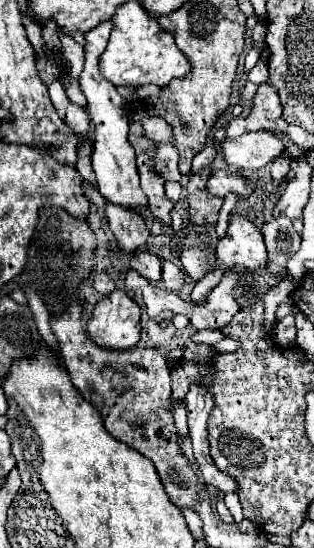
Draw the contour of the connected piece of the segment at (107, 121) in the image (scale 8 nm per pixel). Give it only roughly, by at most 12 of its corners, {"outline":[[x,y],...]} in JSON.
{"outline":[[113,22],[85,34],[79,76],[99,194],[145,214],[125,100],[99,72]]}

